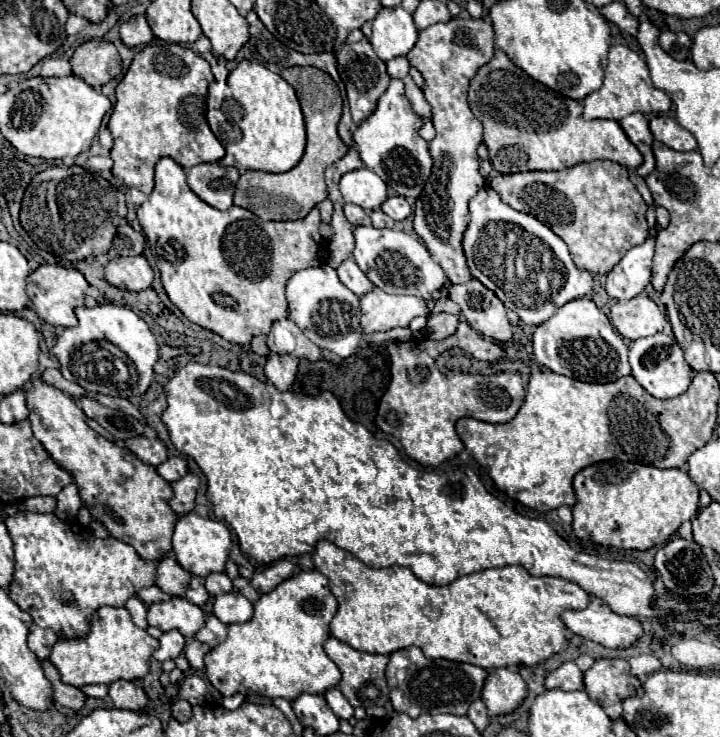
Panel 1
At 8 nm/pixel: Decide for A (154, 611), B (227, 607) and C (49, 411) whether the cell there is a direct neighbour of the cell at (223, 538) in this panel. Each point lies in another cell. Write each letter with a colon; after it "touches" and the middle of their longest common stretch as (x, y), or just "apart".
A: apart
B: apart
C: touches (172, 534)

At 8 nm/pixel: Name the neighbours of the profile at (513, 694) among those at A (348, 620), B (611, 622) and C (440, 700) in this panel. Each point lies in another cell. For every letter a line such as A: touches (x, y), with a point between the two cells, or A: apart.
A: touches (498, 668)
B: apart
C: touches (484, 684)

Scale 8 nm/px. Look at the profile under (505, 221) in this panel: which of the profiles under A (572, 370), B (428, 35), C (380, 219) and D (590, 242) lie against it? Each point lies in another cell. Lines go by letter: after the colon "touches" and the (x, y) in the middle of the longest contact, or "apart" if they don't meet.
A: touches (561, 306)
B: touches (466, 230)
C: apart
D: touches (547, 226)

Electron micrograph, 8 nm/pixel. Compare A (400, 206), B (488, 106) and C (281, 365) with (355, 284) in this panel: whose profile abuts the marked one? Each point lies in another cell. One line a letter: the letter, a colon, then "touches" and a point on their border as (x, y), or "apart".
A: apart
B: apart
C: apart

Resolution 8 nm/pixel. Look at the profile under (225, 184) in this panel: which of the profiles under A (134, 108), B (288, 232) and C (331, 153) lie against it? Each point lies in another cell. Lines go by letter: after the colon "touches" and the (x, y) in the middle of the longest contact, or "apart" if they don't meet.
A: touches (201, 163)
B: touches (201, 198)
C: touches (235, 187)

